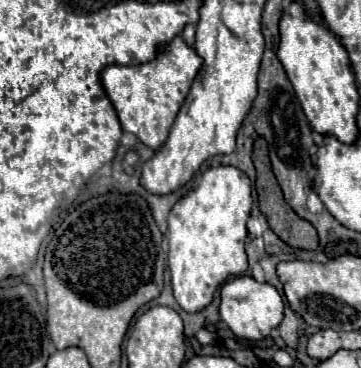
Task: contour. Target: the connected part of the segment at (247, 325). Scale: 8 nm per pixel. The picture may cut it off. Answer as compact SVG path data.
M235 276L221 286L219 314L221 320L233 330L235 336L247 340L261 340L269 336L269 332L277 328L279 322L283 320L283 298L269 284L259 284L251 276Z

